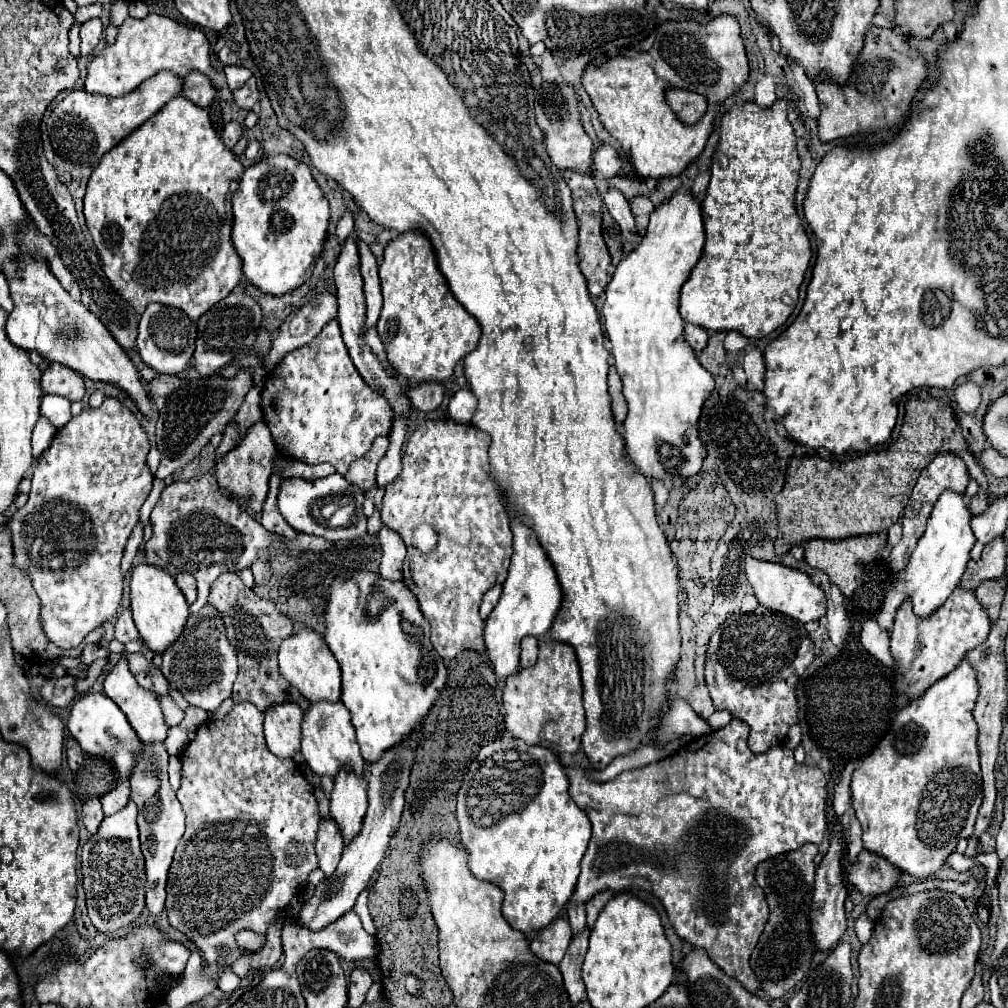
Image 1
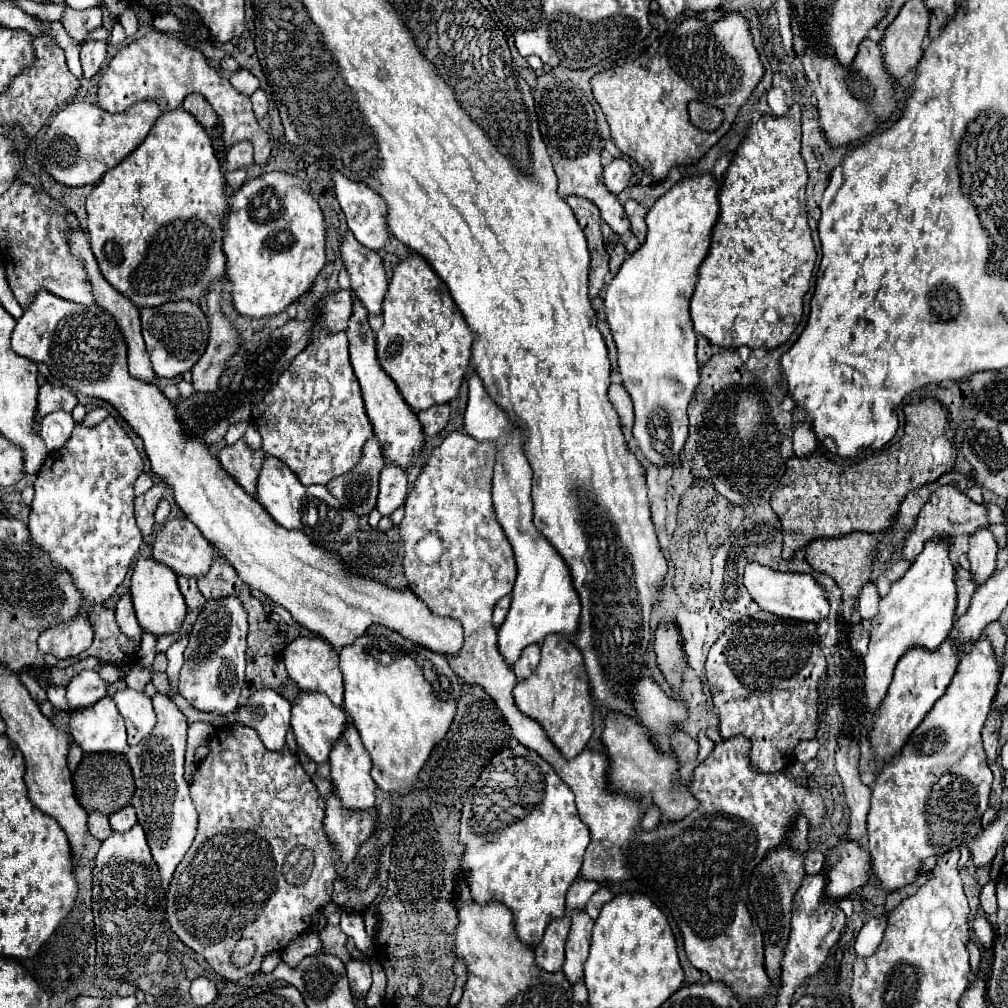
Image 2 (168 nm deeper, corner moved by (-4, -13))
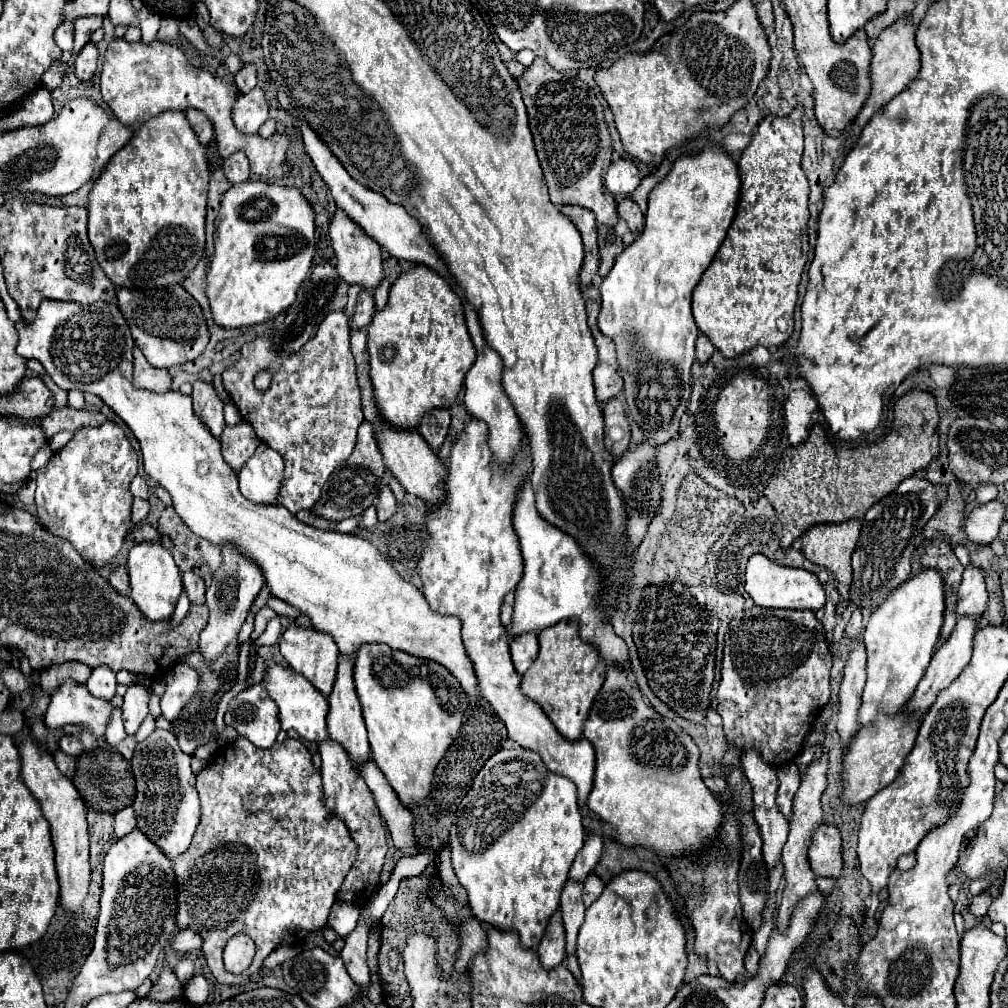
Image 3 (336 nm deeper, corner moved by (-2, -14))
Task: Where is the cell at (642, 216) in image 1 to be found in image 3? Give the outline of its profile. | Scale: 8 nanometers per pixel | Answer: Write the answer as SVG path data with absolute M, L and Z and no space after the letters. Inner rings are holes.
M624 197L618 205L618 215L620 215L620 219L624 219L628 223L630 231L638 239L642 235L642 229L644 229L644 215L642 215L640 207L630 197Z

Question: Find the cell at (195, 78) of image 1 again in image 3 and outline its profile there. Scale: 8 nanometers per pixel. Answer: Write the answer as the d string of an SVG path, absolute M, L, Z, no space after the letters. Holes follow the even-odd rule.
M188 109L188 111L186 111L186 119L190 121L190 127L192 127L194 133L198 135L200 143L202 143L202 145L208 145L210 139L214 137L214 127L212 127L210 119L208 119L204 113L200 113L198 109Z

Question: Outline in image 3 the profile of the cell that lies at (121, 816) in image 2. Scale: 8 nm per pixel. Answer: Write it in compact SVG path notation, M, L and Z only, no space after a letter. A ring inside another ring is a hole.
M124 807L122 811L118 811L114 815L114 835L118 839L128 835L134 827L136 827L136 817L134 817L134 809L132 807Z

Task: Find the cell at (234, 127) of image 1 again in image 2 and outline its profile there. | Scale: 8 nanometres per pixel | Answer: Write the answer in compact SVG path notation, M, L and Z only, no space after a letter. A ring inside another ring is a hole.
M238 142L232 146L226 154L226 168L228 170L238 170L238 168L248 168L254 162L252 156L252 146L250 142Z

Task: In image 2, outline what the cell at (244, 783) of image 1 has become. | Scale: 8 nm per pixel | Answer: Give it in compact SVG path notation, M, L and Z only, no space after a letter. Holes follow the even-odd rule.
M232 724L230 728L224 728L224 730L220 730L218 734L212 736L212 740L210 740L210 754L206 756L206 760L202 760L202 764L198 766L198 772L194 774L194 782L190 784L190 796L192 796L192 802L194 802L198 814L200 814L198 834L194 838L194 844L190 846L190 850L186 852L186 856L182 858L182 862L178 864L178 868L176 868L176 872L174 872L172 880L170 880L168 896L166 896L166 900L168 900L166 916L168 916L168 922L170 922L172 932L188 948L192 948L196 954L204 956L206 962L214 968L216 974L224 976L230 982L238 982L242 978L248 978L248 976L254 976L256 972L260 972L262 958L268 952L282 952L294 938L298 938L298 934L302 934L302 932L306 932L310 928L312 916L316 912L320 912L324 908L324 904L332 896L334 880L338 876L336 874L336 866L334 866L334 862L338 862L338 852L334 852L334 846L332 846L328 834L324 834L324 824L322 824L322 820L324 820L324 798L318 794L316 784L304 772L298 756L288 748L288 744L282 750L278 750L278 752L266 750L264 744L260 742L258 734L254 732L254 728L240 726L240 724ZM240 938L252 938L256 942L256 956L244 968L236 968L234 964L230 964L230 952L232 952L234 944Z

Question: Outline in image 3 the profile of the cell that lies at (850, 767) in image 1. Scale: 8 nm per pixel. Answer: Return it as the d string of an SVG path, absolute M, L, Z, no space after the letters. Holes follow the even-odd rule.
M922 567L916 571L908 583L904 581L896 587L878 609L872 611L868 625L864 629L864 645L868 653L868 679L862 693L860 725L868 725L876 719L878 711L894 713L910 697L928 663L936 651L944 621L944 577L932 567Z

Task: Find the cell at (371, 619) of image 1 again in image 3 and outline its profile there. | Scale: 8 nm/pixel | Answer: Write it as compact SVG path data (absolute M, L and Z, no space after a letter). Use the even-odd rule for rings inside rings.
M366 643L354 653L354 685L368 729L372 759L406 807L420 805L430 795L434 767L440 763L446 749L460 731L462 715L468 707L466 693L462 691L458 679L436 661L412 657L378 643Z

